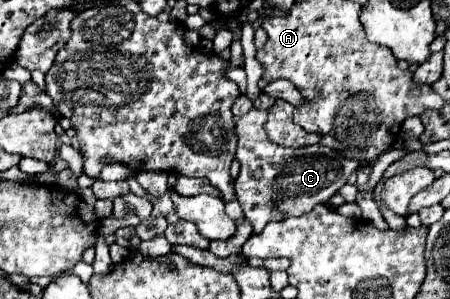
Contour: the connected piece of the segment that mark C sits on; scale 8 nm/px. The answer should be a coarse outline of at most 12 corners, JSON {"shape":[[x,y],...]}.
{"shape":[[268,111],[236,119],[234,191],[254,235],[346,183],[358,161],[274,145]]}

